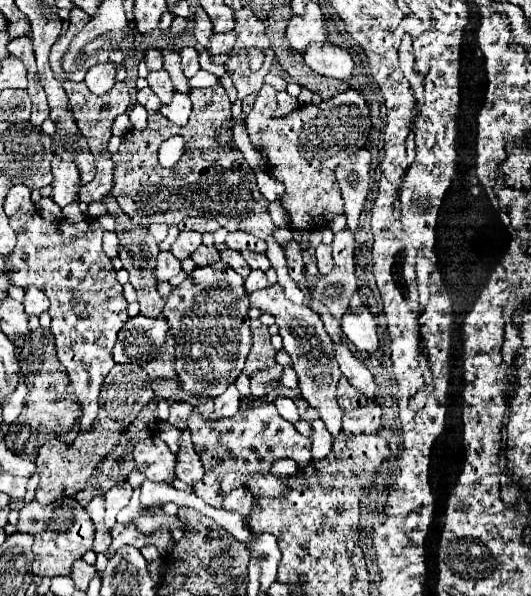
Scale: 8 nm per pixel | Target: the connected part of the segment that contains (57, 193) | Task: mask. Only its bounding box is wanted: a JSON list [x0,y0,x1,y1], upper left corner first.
[52,154,80,208]

